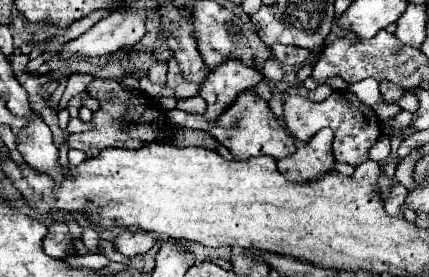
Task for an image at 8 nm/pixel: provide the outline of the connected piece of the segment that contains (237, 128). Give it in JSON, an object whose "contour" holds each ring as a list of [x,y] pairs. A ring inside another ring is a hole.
{"contour":[[[252,89],[242,91],[238,95],[238,99],[216,121],[208,121],[202,113],[170,109],[168,123],[184,125],[190,129],[202,129],[202,131],[210,133],[238,159],[250,159],[250,157],[260,157],[260,155],[270,155],[274,159],[282,159],[296,151],[296,139],[282,127],[282,121],[270,111],[268,101],[260,99],[260,95],[256,95],[256,91],[252,91]]]}

